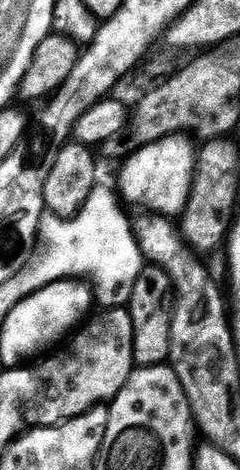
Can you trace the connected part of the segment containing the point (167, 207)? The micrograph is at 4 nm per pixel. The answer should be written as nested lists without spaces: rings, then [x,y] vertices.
[[[176,135],[174,137],[166,137],[165,139],[158,141],[157,143],[153,143],[149,147],[145,147],[144,149],[138,149],[137,152],[135,152],[135,154],[132,157],[128,157],[126,158],[126,160],[122,162],[121,168],[123,168],[123,170],[121,170],[119,173],[120,195],[123,196],[124,199],[127,200],[129,204],[136,205],[136,207],[139,209],[152,209],[152,211],[150,212],[152,214],[158,215],[160,218],[163,218],[163,219],[178,218],[180,214],[182,214],[183,209],[186,207],[187,200],[190,197],[191,182],[195,177],[197,153],[194,148],[191,150],[190,143],[192,144],[190,140],[184,139],[182,136]]]

